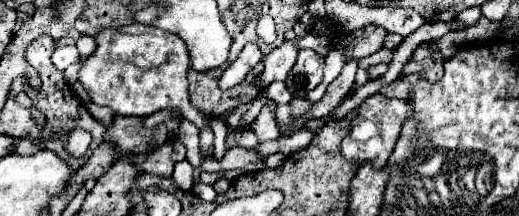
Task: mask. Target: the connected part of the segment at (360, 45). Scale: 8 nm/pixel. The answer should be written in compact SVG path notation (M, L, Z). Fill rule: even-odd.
M368 25L364 29L364 35L354 39L354 43L350 45L350 59L360 59L380 51L384 47L384 37L386 37L386 31L382 27Z

